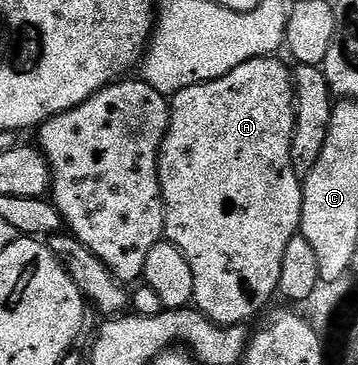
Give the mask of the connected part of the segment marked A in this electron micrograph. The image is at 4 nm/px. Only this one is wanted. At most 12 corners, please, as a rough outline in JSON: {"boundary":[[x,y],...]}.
{"boundary":[[293,70],[171,98],[164,237],[238,325],[300,233]]}

